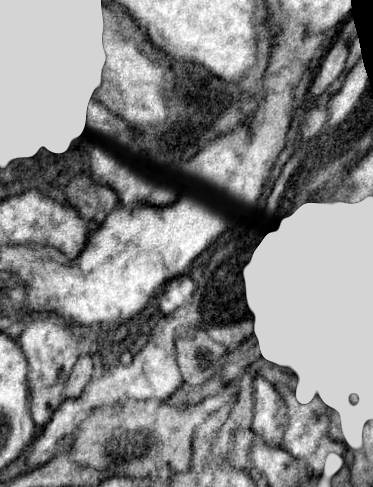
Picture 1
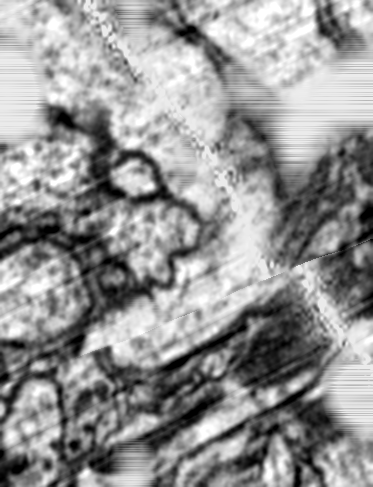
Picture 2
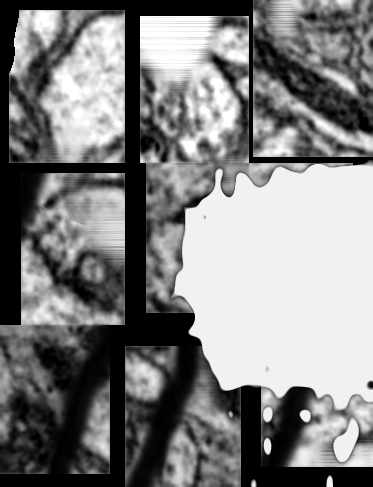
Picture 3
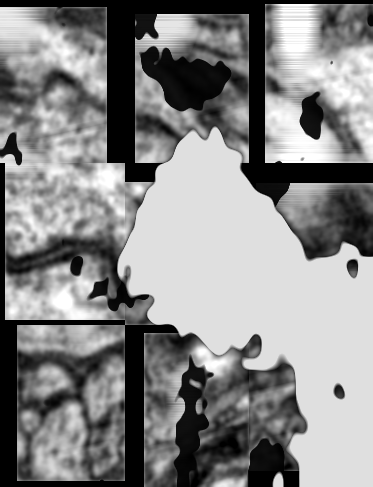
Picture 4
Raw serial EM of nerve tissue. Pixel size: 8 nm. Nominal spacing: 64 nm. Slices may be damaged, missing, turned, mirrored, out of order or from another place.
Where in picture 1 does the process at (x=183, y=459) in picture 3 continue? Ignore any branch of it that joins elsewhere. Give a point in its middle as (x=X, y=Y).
(x=269, y=416)

